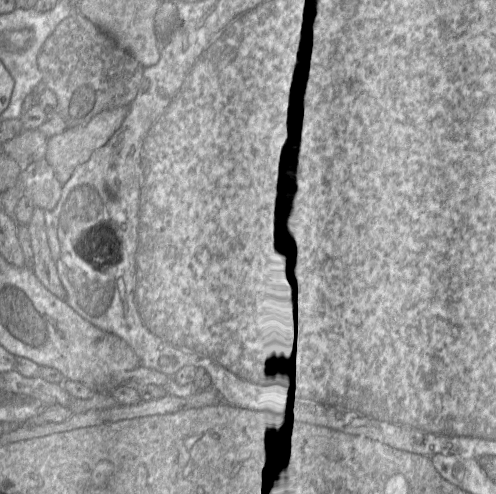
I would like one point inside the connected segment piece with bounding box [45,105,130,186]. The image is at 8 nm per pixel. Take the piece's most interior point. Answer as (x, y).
(65, 152)

